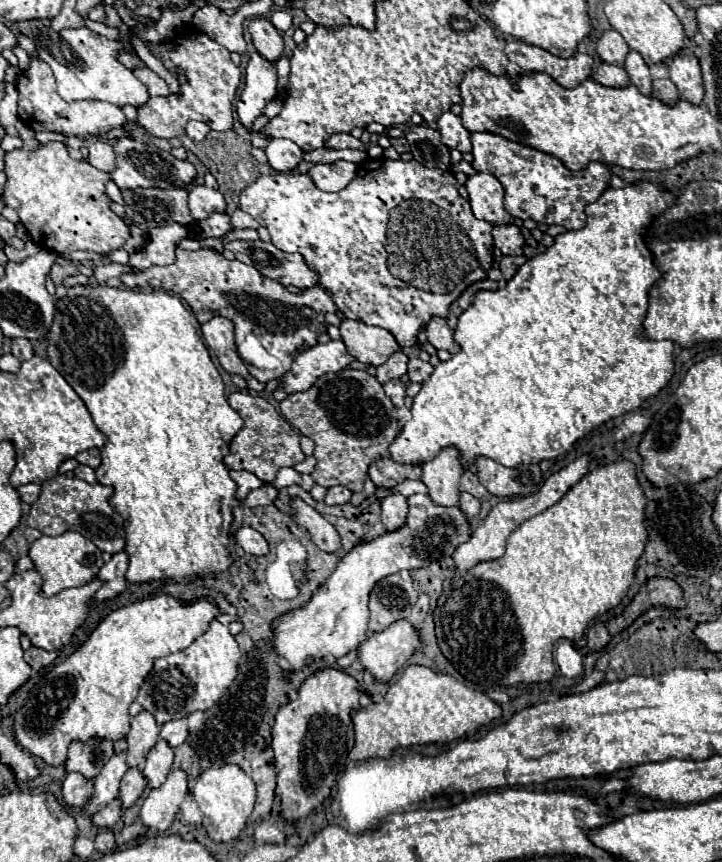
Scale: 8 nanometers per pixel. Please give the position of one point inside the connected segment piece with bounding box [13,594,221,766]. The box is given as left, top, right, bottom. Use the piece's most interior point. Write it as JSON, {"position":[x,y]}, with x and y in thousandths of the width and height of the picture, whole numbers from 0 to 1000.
{"position":[123,805]}

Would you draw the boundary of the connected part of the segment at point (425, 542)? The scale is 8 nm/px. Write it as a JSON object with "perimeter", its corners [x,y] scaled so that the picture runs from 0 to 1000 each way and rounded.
{"perimeter":[[[572,573],[564,578],[564,585],[564,606],[553,615],[536,617],[511,629],[503,626],[497,633],[486,636],[442,682],[439,691],[434,689],[431,698],[378,719],[378,747],[384,759],[398,763],[406,777],[420,775],[428,763],[447,763],[450,759],[472,763],[508,742],[511,689],[528,671],[555,661],[591,659],[608,647],[627,645],[633,633],[655,622],[652,608],[636,587],[608,587],[594,573]]]}

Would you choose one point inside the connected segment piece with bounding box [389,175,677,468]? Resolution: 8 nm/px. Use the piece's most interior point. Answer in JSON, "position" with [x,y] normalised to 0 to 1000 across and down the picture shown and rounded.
{"position":[773,407]}

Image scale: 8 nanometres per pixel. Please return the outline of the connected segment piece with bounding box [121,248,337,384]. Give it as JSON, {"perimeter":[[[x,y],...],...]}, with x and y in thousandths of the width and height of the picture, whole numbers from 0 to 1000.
{"perimeter":[[[248,288],[245,299],[234,309],[209,309],[193,318],[173,318],[168,320],[168,327],[179,334],[223,334],[223,336],[237,336],[256,346],[256,350],[265,355],[270,362],[270,369],[276,376],[292,371],[295,367],[312,367],[325,374],[325,394],[328,394],[328,406],[345,429],[348,436],[353,436],[359,443],[370,445],[373,441],[389,441],[400,429],[406,418],[422,408],[422,404],[431,404],[439,399],[439,390],[447,385],[447,369],[450,362],[467,362],[464,350],[453,341],[453,336],[445,329],[436,329],[434,334],[417,336],[414,341],[400,339],[389,327],[375,325],[364,320],[356,311],[342,309],[331,302],[312,302],[303,292],[298,290],[253,290]]]}

